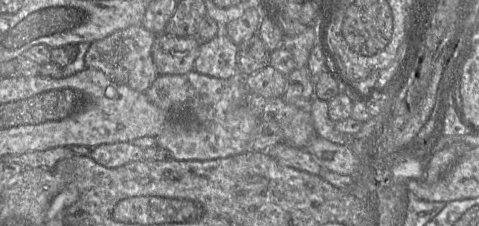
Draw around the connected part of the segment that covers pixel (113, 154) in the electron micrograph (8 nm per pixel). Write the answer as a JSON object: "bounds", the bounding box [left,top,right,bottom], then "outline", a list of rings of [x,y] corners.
{"bounds":[89,142,145,168],"outline":[[[131,142],[98,145],[90,150],[89,156],[107,168],[115,168],[145,159],[144,150]]]}

